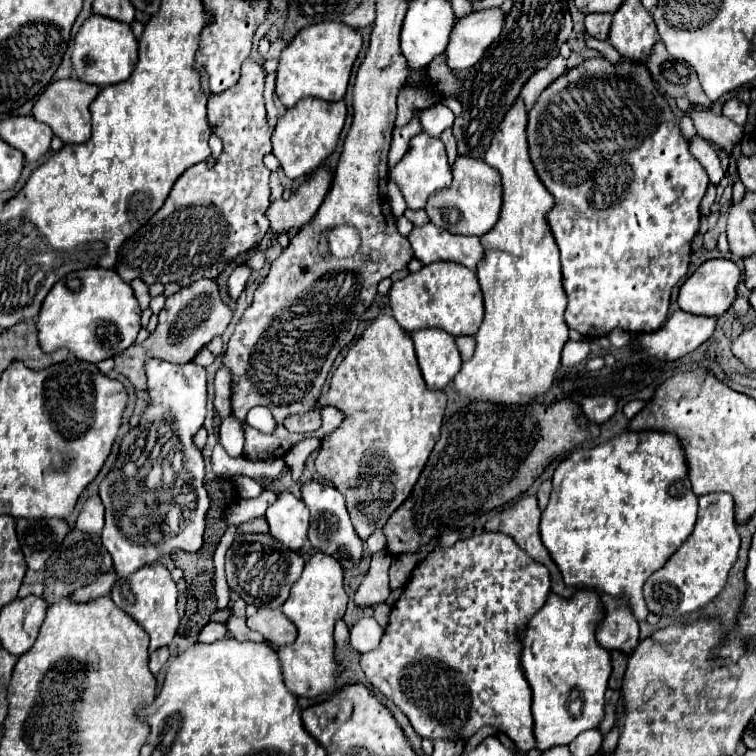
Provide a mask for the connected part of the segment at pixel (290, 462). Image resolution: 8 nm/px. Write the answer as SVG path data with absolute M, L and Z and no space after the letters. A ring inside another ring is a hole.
M306 438L306 440L300 440L300 444L296 444L294 448L290 448L290 452L284 456L284 462L292 474L292 480L300 480L302 472L304 472L304 462L306 458L320 446L320 440L318 438Z

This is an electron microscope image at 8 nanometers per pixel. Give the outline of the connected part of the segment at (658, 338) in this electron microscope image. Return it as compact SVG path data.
M678 308L658 332L642 334L636 340L642 342L650 356L660 360L678 360L680 356L694 352L700 344L704 344L712 336L714 328L714 316L694 316Z

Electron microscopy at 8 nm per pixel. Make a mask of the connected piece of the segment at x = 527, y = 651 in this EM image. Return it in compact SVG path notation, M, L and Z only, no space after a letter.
M580 590L570 598L560 598L550 592L544 606L528 620L524 632L520 634L520 642L522 642L520 664L532 688L536 750L548 750L552 746L570 744L580 732L596 728L604 718L604 692L608 688L612 666L610 666L608 650L604 650L596 642L596 626L600 618L602 618L602 604L592 590L590 592Z

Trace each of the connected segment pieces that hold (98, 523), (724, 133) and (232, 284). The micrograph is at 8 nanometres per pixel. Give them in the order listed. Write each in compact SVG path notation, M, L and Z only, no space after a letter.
M92 494L88 498L88 502L84 504L82 512L78 514L76 520L76 528L82 532L92 532L92 534L100 534L104 528L104 506L98 494Z
M678 98L676 106L682 112L688 112L688 116L694 120L698 136L720 146L726 152L732 152L734 144L738 142L738 136L742 136L742 128L722 114L716 114L712 110L696 110L694 104L690 104L690 100L686 98Z
M244 264L242 266L236 266L228 278L228 296L232 300L238 300L238 296L242 294L242 290L246 288L246 282L250 278L252 270L248 270Z

